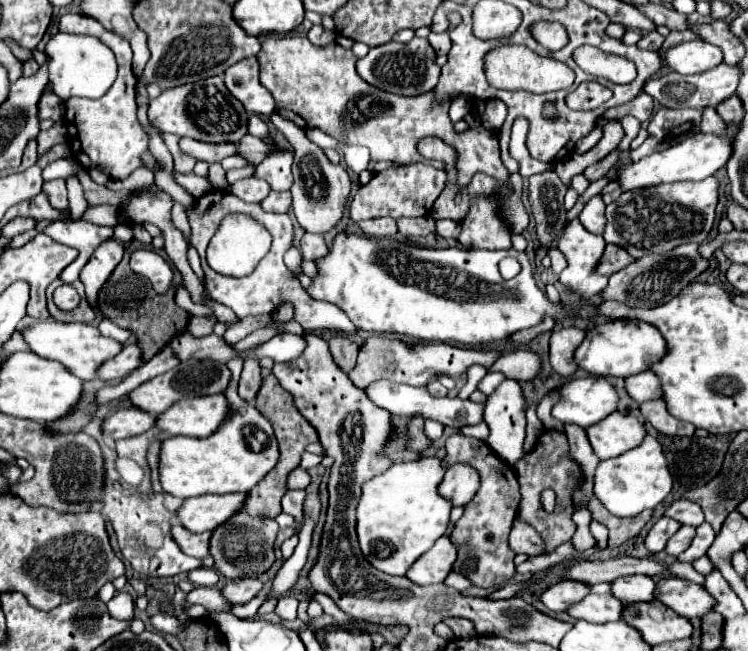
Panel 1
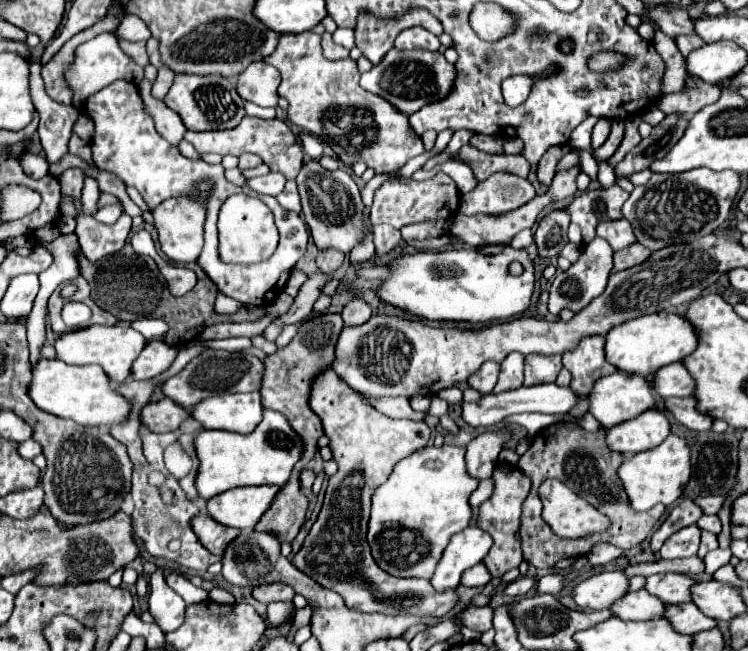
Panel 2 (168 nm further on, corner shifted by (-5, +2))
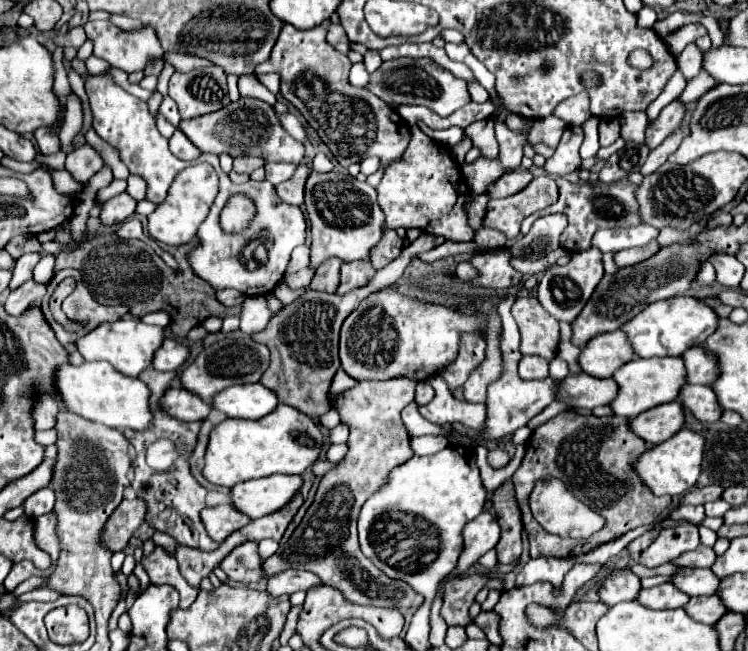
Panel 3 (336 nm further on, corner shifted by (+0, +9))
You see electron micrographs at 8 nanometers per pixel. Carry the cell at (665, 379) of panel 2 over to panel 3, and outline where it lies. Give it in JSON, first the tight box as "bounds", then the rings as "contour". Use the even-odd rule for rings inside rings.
{"bounds":[683,346,719,386],"contour":[[[703,346],[689,348],[683,354],[687,362],[687,380],[689,384],[707,384],[711,386],[719,378],[719,360],[713,352]]]}

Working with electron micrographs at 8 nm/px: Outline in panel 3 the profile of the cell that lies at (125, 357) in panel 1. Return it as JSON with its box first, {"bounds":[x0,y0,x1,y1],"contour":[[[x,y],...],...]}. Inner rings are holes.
{"bounds":[153,338,189,372],"contour":[[[167,338],[163,342],[163,348],[159,348],[159,352],[155,354],[153,360],[153,368],[155,370],[163,370],[163,372],[175,372],[179,370],[189,358],[189,348],[181,342],[177,342],[175,338]]]}

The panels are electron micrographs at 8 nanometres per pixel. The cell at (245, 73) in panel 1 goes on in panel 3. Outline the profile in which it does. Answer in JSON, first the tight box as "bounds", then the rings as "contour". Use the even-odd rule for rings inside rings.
{"bounds":[239,74,277,106],"contour":[[[255,74],[239,78],[239,94],[241,94],[241,96],[249,96],[249,98],[259,98],[259,100],[271,104],[271,106],[277,102],[275,94],[269,92],[269,90],[257,80]]]}

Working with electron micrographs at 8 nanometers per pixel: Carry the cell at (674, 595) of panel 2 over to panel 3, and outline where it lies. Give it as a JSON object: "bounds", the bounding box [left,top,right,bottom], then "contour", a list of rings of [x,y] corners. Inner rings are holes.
{"bounds":[673,568,719,596],"contour":[[[681,568],[673,576],[673,584],[679,584],[689,596],[713,596],[719,588],[719,576],[705,568]]]}

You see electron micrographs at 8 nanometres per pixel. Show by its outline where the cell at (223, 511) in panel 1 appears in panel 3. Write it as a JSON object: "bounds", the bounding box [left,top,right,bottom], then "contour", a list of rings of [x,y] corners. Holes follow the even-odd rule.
{"bounds":[231,474,303,518],"contour":[[[271,474],[259,480],[247,480],[231,488],[233,504],[249,518],[261,518],[287,506],[301,490],[303,478],[289,474]]]}

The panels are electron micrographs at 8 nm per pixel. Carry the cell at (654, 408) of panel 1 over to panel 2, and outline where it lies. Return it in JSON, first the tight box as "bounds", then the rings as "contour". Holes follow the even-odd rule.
{"bounds":[664,397,712,431],"contour":[[[668,397],[664,401],[664,407],[674,415],[674,419],[692,429],[692,431],[708,431],[710,425],[712,425],[712,419],[708,419],[708,415],[700,415],[696,411],[696,399],[692,397]]]}

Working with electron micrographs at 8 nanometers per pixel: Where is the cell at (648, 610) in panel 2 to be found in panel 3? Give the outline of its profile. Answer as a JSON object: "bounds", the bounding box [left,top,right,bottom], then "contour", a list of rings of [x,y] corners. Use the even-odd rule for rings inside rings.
{"bounds":[639,584,689,610],"contour":[[[659,584],[649,590],[643,590],[639,594],[641,604],[647,604],[649,608],[655,610],[665,610],[665,608],[683,608],[689,602],[689,596],[681,592],[675,584]]]}

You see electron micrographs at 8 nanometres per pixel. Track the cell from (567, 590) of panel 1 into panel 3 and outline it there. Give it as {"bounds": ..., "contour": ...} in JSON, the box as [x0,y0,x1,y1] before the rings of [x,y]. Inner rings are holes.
{"bounds":[599,570,641,606],"contour":[[[615,570],[603,582],[599,596],[601,602],[605,602],[607,606],[615,606],[619,602],[635,600],[639,592],[641,592],[641,582],[631,570]]]}

